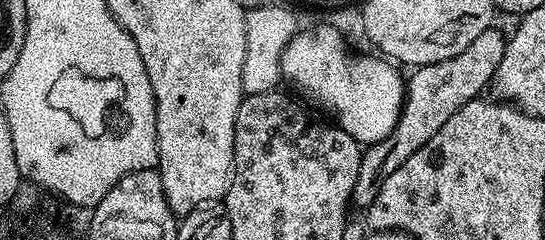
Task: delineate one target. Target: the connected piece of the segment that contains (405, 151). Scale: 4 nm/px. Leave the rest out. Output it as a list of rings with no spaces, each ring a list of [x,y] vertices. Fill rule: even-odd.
[[[491,27],[480,31],[460,55],[452,55],[452,59],[444,59],[440,63],[428,63],[417,66],[414,73],[406,81],[406,102],[402,105],[402,114],[396,123],[396,127],[383,141],[377,141],[374,145],[365,146],[360,163],[360,171],[356,175],[356,187],[352,198],[355,206],[359,205],[362,211],[370,208],[384,179],[408,159],[408,155],[416,155],[460,107],[464,107],[472,100],[481,98],[482,93],[493,82],[496,71],[500,67],[500,59],[504,59],[507,34],[501,33],[497,27]]]

